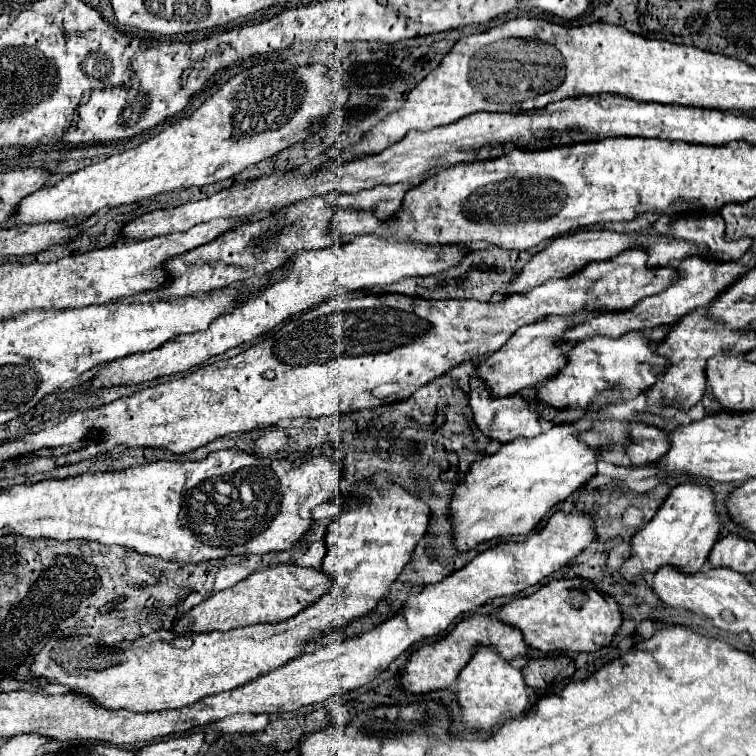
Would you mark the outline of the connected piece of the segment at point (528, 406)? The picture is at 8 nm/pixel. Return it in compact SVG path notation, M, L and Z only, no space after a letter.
M476 374L470 376L470 408L474 412L474 422L476 426L490 436L492 440L500 442L512 442L520 436L524 438L534 438L538 436L540 430L540 416L536 412L534 400L526 400L520 394L506 396L506 398L492 398L492 392L484 380L480 380Z

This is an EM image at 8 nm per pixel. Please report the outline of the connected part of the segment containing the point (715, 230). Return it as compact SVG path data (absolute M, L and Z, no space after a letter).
M720 214L714 216L702 216L702 218L682 218L676 220L670 226L670 234L678 240L688 240L694 244L700 244L706 248L708 254L714 254L718 258L740 258L746 250L752 238L740 238L736 242L724 240L724 218Z

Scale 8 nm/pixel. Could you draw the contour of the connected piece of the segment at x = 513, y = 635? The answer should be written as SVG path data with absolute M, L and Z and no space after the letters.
M474 614L470 618L460 620L450 634L444 638L420 646L406 662L402 670L402 688L412 694L424 694L440 688L448 688L460 674L460 670L468 664L468 660L474 656L476 646L494 646L506 660L514 660L528 654L528 646L524 644L520 628L502 622L496 616L482 616Z

